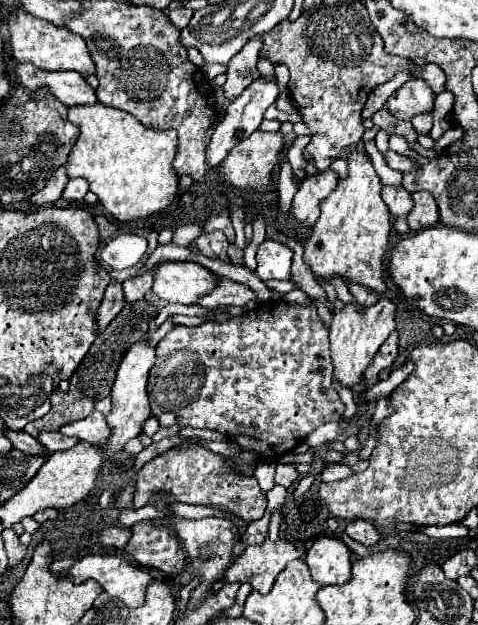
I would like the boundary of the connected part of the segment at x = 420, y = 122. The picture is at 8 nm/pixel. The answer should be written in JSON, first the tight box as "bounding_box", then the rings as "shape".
{"bounding_box":[412,113,432,133],"shape":[[[420,113],[416,117],[412,117],[412,125],[418,133],[430,133],[432,129],[432,113]]]}

